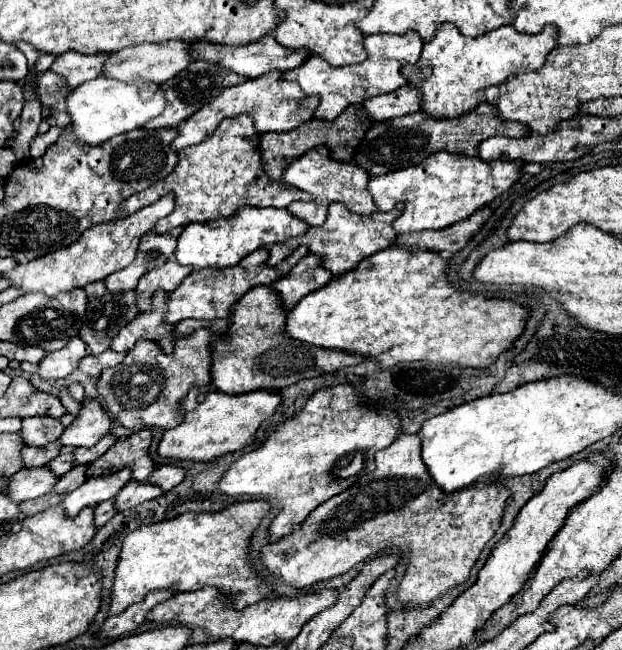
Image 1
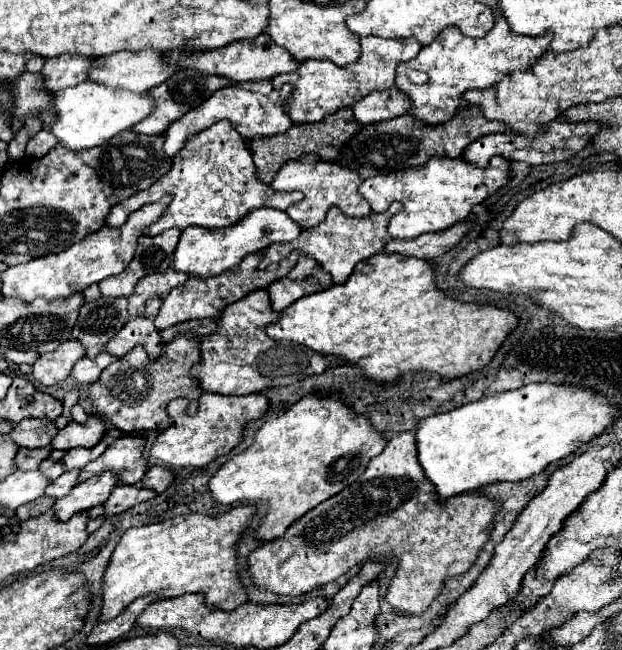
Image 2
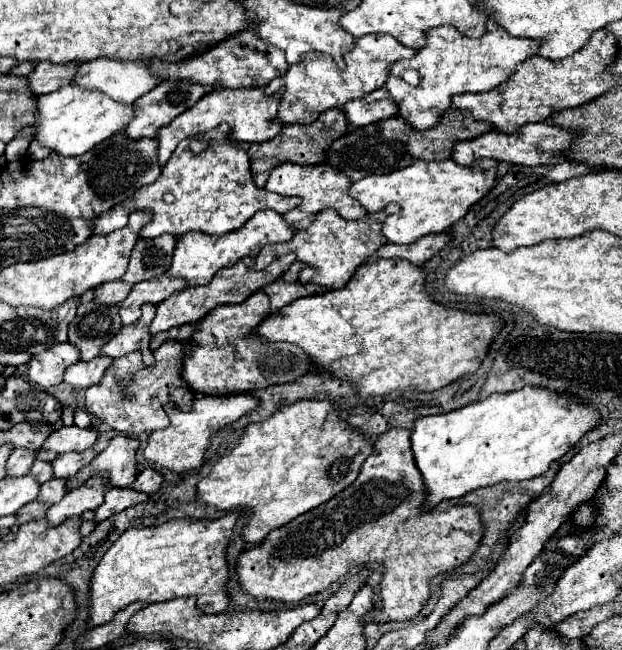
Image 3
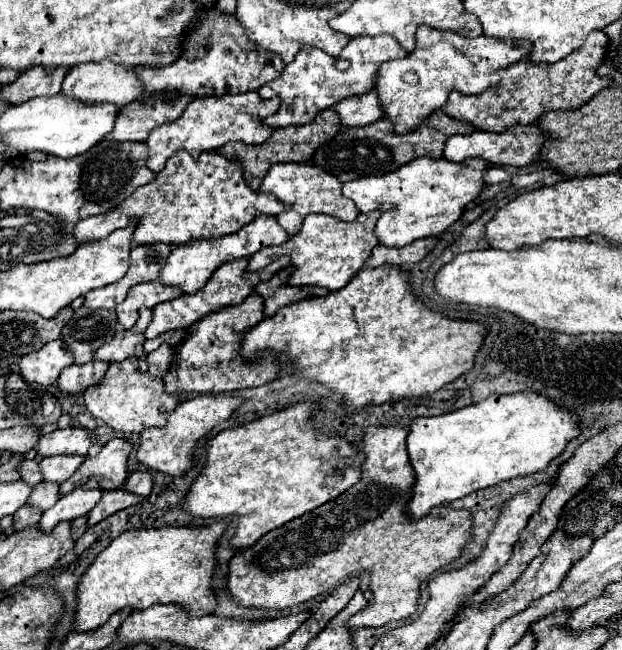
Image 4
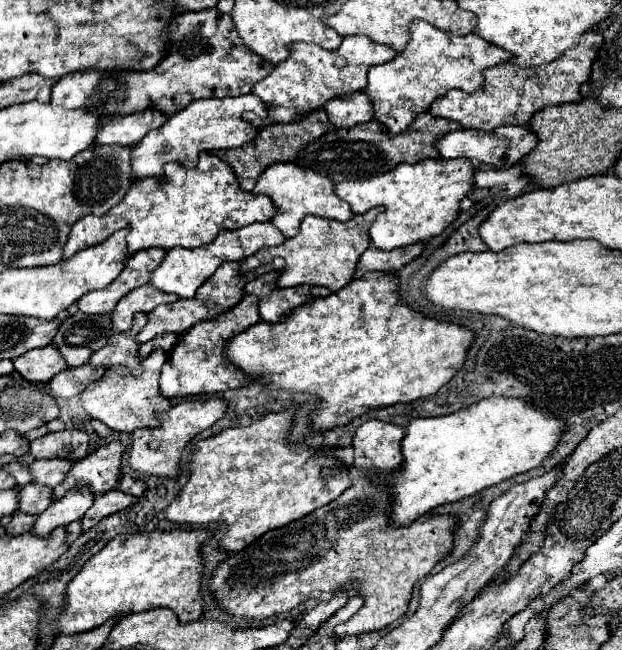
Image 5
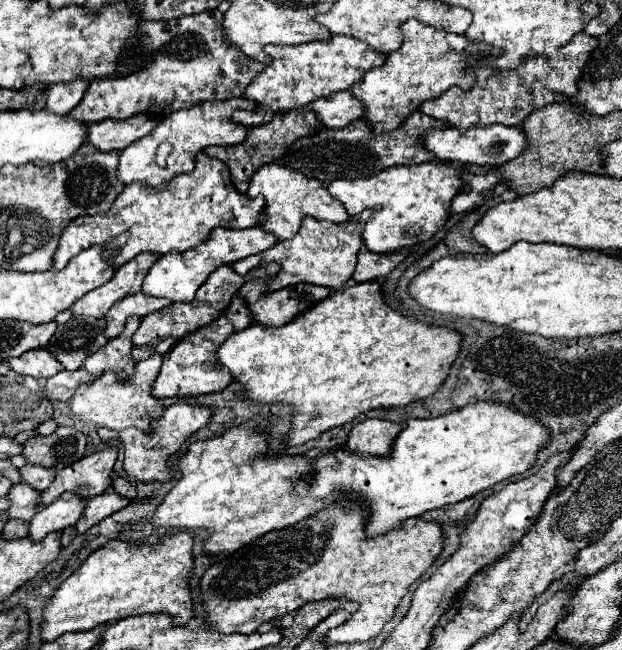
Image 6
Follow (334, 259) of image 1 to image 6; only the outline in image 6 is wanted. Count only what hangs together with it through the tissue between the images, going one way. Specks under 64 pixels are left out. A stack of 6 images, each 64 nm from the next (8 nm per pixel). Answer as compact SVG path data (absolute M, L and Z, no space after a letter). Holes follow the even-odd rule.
M366 210L358 216L350 216L350 220L342 222L342 224L322 222L312 216L306 216L294 238L282 240L276 246L272 246L260 254L238 260L236 264L232 264L232 268L238 274L246 274L256 266L264 266L268 262L280 262L282 270L270 282L270 286L268 286L270 290L280 290L280 288L300 284L300 282L318 284L318 286L326 286L326 288L340 288L352 278L352 272L356 268L356 256L358 256L360 248L364 246L364 240L362 240L364 224L370 220L370 216L372 216L372 210Z

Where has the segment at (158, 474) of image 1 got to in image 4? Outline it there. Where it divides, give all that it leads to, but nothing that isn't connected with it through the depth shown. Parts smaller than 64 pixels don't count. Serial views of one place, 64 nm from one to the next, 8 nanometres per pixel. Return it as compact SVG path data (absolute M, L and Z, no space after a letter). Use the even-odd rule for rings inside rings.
M132 472L124 490L140 496L148 496L152 492L152 486L154 486L154 478L150 472Z

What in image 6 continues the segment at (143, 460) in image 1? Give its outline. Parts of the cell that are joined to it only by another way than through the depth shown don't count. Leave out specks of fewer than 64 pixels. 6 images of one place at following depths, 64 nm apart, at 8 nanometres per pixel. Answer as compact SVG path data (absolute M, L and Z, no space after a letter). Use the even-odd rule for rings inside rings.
M110 446L90 456L84 456L76 464L70 464L68 468L60 470L56 480L50 484L50 488L42 492L40 504L48 506L68 490L86 498L106 492L112 484L112 468L116 458L118 458L118 450Z

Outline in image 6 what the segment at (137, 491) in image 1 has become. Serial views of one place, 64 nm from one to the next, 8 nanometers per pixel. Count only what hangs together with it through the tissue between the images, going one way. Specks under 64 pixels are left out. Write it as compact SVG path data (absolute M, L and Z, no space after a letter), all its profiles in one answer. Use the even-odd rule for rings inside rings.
M106 492L106 494L100 494L96 498L90 498L88 506L84 510L84 516L76 524L78 534L84 534L88 528L92 528L94 524L98 524L102 518L106 518L106 516L122 510L128 504L130 504L130 500L124 498L124 496L120 496L120 494L116 494L116 492Z

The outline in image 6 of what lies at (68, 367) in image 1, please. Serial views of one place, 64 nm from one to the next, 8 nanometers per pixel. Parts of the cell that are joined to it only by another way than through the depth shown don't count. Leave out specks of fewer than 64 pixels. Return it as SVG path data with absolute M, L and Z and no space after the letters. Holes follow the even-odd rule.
M44 348L26 352L20 358L8 358L8 362L14 372L32 378L50 378L64 370L64 366L60 366L60 362Z

